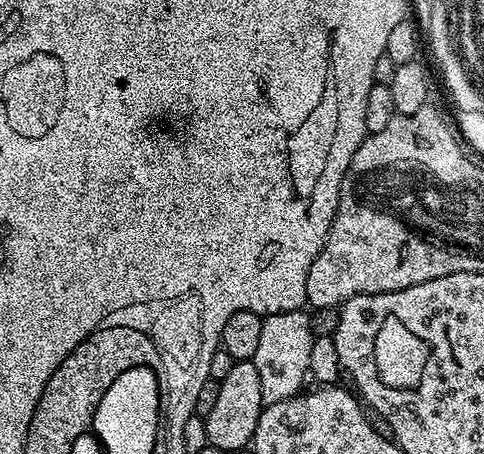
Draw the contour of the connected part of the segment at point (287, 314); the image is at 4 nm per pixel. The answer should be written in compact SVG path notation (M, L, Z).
M286 309L277 315L262 318L262 334L254 362L258 369L258 381L262 381L262 401L266 405L288 399L303 388L300 386L308 375L310 345L314 338L307 313L304 309Z

